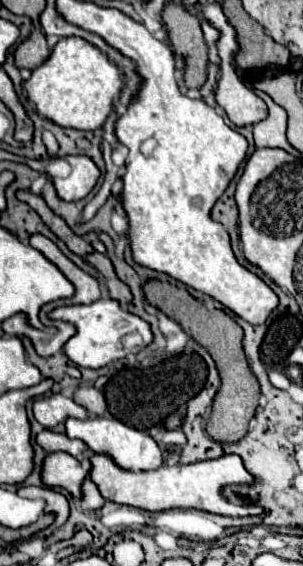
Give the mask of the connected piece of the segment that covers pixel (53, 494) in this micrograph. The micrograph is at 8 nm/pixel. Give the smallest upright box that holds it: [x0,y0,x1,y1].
[18,487,70,537]

